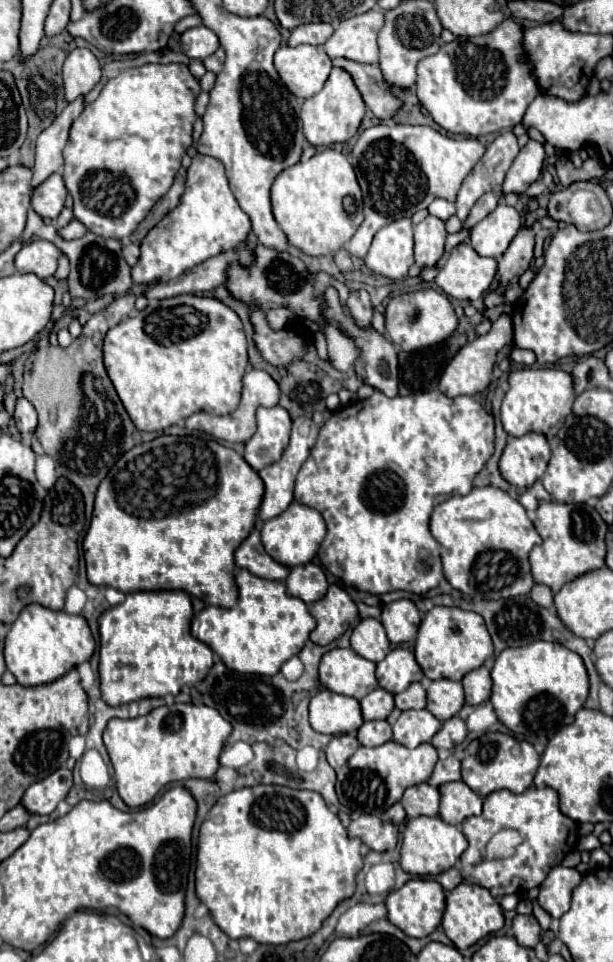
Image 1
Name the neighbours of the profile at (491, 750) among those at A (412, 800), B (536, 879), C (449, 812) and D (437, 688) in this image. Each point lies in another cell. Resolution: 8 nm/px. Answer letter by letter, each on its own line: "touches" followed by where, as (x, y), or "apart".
A: apart
B: touches (508, 790)
C: touches (472, 789)
D: apart

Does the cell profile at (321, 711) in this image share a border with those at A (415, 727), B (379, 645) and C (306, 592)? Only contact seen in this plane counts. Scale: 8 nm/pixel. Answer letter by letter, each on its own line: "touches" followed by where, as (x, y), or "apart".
A: apart
B: apart
C: apart

